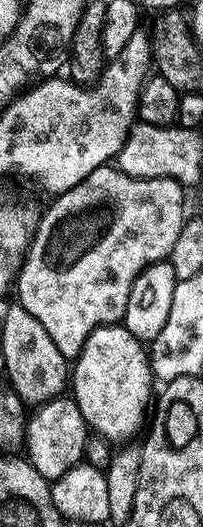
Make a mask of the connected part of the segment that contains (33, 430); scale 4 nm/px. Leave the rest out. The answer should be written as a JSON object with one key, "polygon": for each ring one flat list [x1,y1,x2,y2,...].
{"polygon":[[60,397,47,403,38,404,30,412,27,420,27,442,25,458,48,481,60,479,69,469,84,462,87,451,87,435,89,428,85,417,81,417,81,409,75,404,74,398]]}

